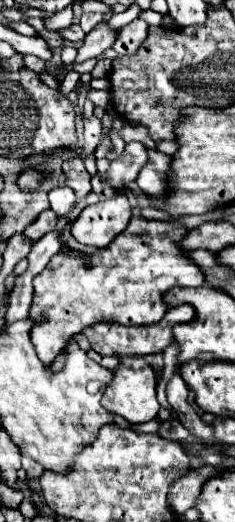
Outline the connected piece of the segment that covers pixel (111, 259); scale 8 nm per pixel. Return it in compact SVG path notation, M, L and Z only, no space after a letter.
M133 216L125 232L121 232L105 250L91 254L91 268L85 268L83 260L73 254L55 254L45 270L33 278L35 294L29 310L29 318L33 320L31 340L37 350L39 360L45 366L51 366L57 354L65 348L71 336L79 334L87 326L97 322L111 322L123 326L151 326L157 324L165 316L165 304L161 296L173 286L203 286L205 278L199 268L183 256L183 250L177 246L177 240L189 232L181 224L169 224L159 220L145 220L143 216Z

